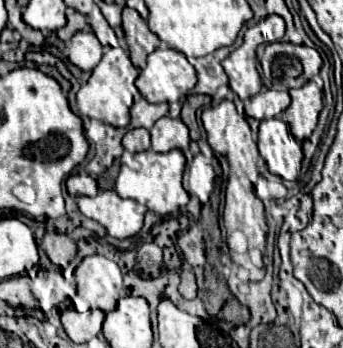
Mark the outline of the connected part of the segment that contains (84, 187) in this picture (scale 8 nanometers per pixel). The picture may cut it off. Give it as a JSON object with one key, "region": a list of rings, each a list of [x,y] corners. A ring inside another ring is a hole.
{"region":[[[75,173],[67,179],[67,191],[73,197],[81,197],[81,195],[95,197],[97,195],[97,181],[85,173]]]}

